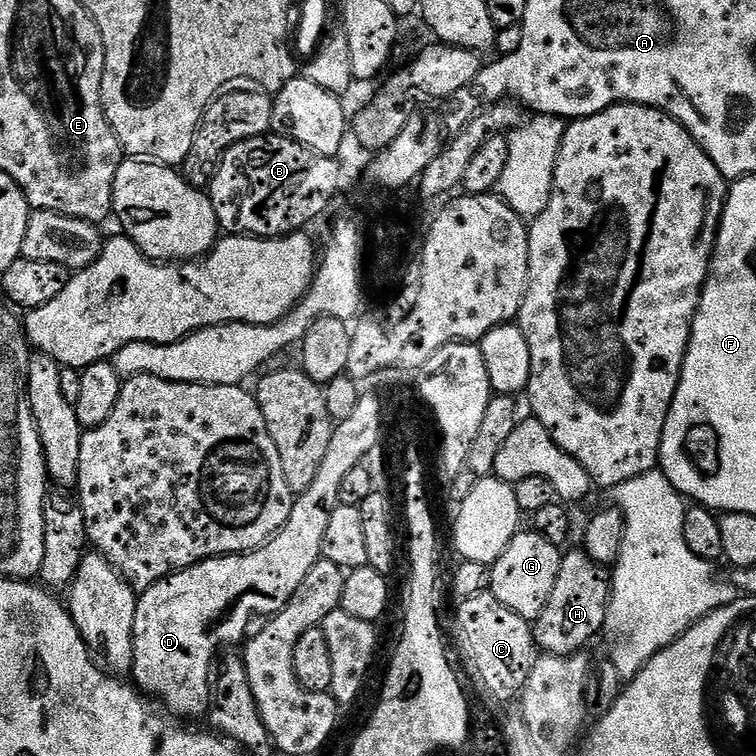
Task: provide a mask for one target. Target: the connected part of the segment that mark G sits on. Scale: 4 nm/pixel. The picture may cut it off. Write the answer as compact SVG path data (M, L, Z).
M521 530L502 550L502 558L491 565L492 587L491 591L502 606L510 606L514 614L535 622L538 614L546 607L550 594L554 590L554 581L558 579L558 566L560 565L561 549L555 544L546 542L542 534L534 530Z

